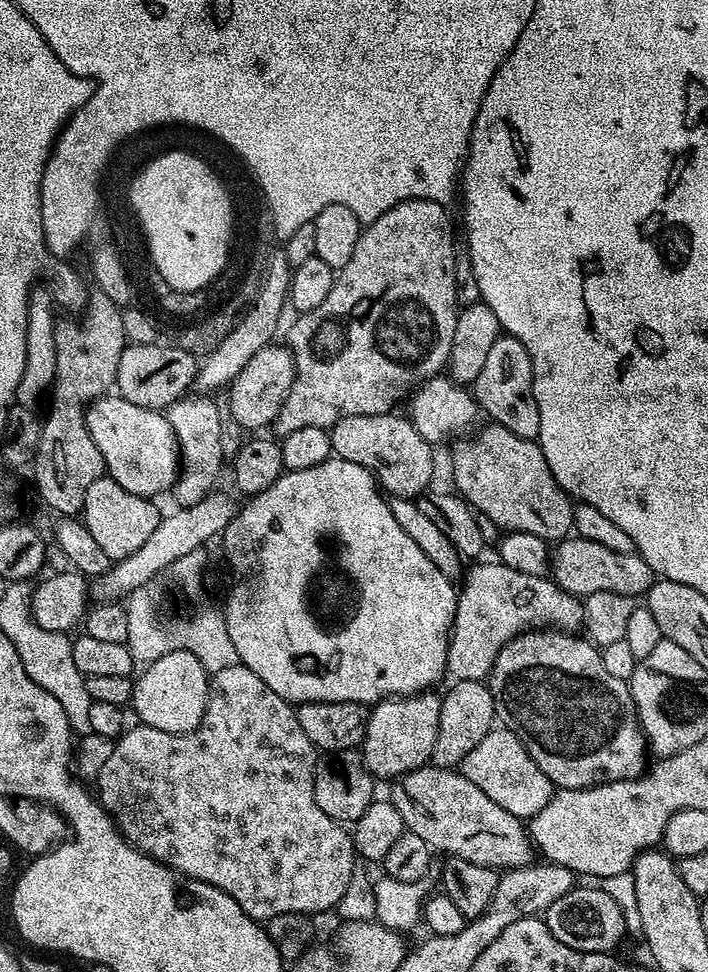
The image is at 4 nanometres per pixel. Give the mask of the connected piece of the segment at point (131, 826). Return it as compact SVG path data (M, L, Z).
M239 663L227 667L226 670L219 670L211 677L205 716L201 720L200 727L193 732L166 733L142 723L137 723L135 727L129 727L113 743L110 759L94 778L97 788L95 791L98 793L100 804L116 821L116 827L128 843L133 844L147 856L154 857L159 864L167 864L169 868L181 872L184 876L201 880L210 886L218 886L218 890L230 894L230 898L234 898L234 902L238 902L238 906L246 910L251 920L267 922L283 912L317 914L316 912L332 912L337 907L339 900L346 893L346 888L350 885L353 873L357 871L358 857L352 846L349 829L341 821L330 818L330 814L322 814L322 810L314 802L318 750L312 745L310 738L306 738L302 726L298 726L296 709L289 701L274 694L274 690L270 690L270 686L266 686L266 682L262 682L262 678L254 674L254 670Z

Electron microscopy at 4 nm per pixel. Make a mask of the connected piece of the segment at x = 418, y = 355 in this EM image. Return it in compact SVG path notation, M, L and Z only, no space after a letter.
M407 200L398 202L382 218L374 218L361 231L358 238L358 246L354 246L354 258L346 262L346 266L339 269L334 286L329 296L314 310L299 313L295 317L292 329L288 332L287 347L292 353L296 363L296 377L292 383L292 389L288 391L288 397L280 407L280 413L274 421L274 428L280 434L302 430L302 426L318 426L331 429L342 418L347 416L365 416L366 414L391 413L392 408L400 399L403 401L413 390L420 387L431 376L441 375L447 369L450 358L450 346L454 342L454 326L456 325L456 236L452 233L452 220L448 217L449 209L436 200Z

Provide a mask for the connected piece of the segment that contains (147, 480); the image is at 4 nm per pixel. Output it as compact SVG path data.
M105 394L88 405L84 417L90 430L90 438L94 438L94 446L98 446L98 451L104 459L107 475L111 476L114 482L118 482L118 486L130 490L130 494L156 498L159 492L164 492L167 488L169 491L175 485L176 477L180 474L180 447L163 411L134 406L134 402L119 394Z

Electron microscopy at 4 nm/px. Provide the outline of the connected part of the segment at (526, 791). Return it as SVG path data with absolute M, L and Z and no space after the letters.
M503 726L493 727L486 734L486 738L482 738L482 742L478 742L478 746L474 746L470 754L466 754L466 758L458 765L458 771L470 782L474 782L491 801L523 822L531 821L538 814L538 810L542 810L542 806L550 802L554 791L550 778L546 778L538 762L530 758L524 743Z

